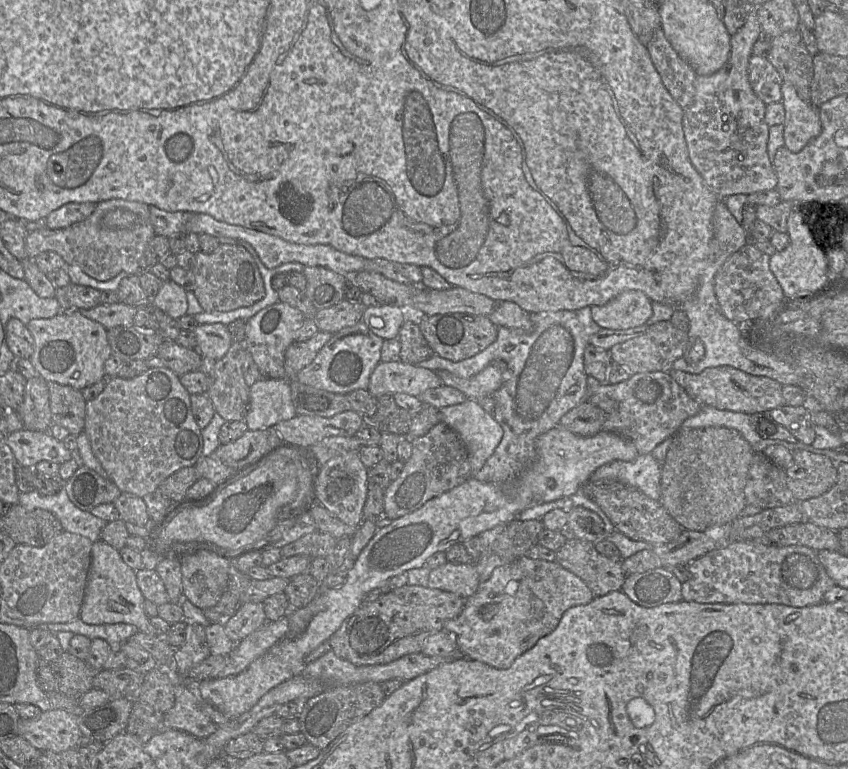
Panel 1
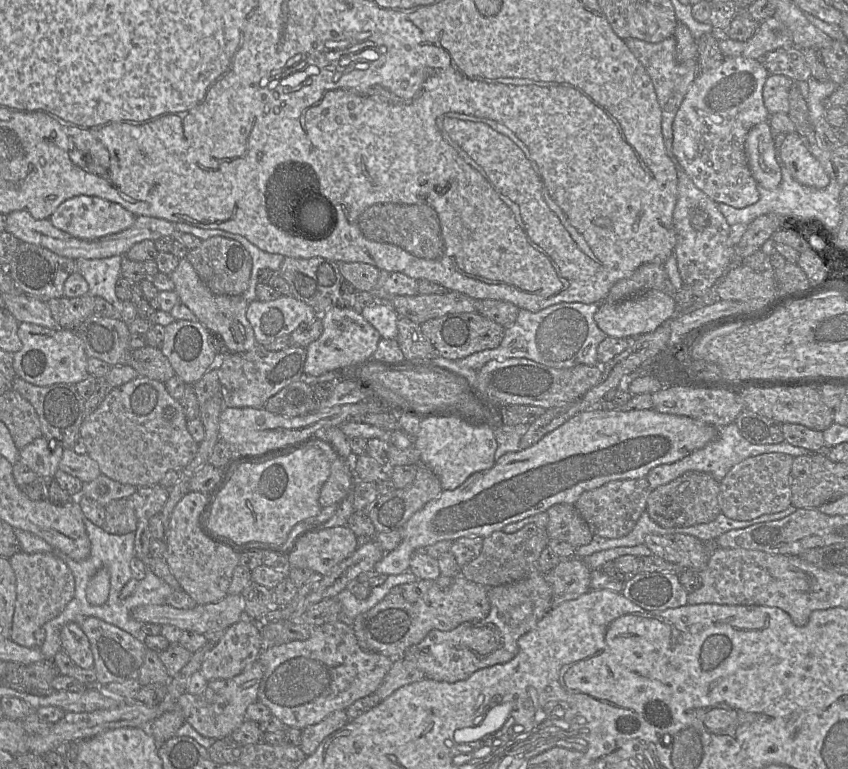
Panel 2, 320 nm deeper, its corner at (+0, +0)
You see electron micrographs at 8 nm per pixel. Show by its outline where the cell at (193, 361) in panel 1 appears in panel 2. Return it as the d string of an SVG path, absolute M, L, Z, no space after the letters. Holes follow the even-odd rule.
M144 346L132 351L128 365L133 367L139 376L144 376L165 383L175 375L167 357L158 348Z

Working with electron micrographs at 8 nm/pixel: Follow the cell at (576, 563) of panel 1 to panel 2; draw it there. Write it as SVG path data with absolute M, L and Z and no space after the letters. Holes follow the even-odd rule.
M580 558L563 559L544 575L553 589L552 608L591 590L591 570Z

